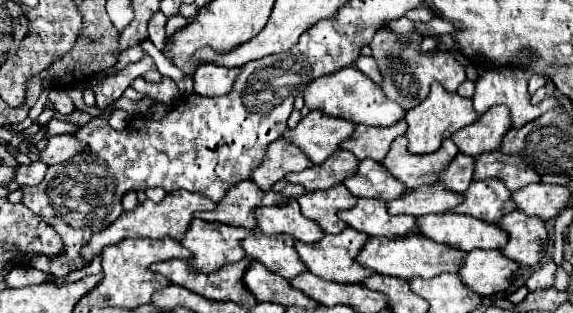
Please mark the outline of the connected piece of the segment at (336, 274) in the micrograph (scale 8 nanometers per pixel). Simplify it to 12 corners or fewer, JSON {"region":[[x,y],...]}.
{"region":[[346,228],[314,244],[296,242],[312,274],[360,284],[376,274],[358,266],[368,236]]}

